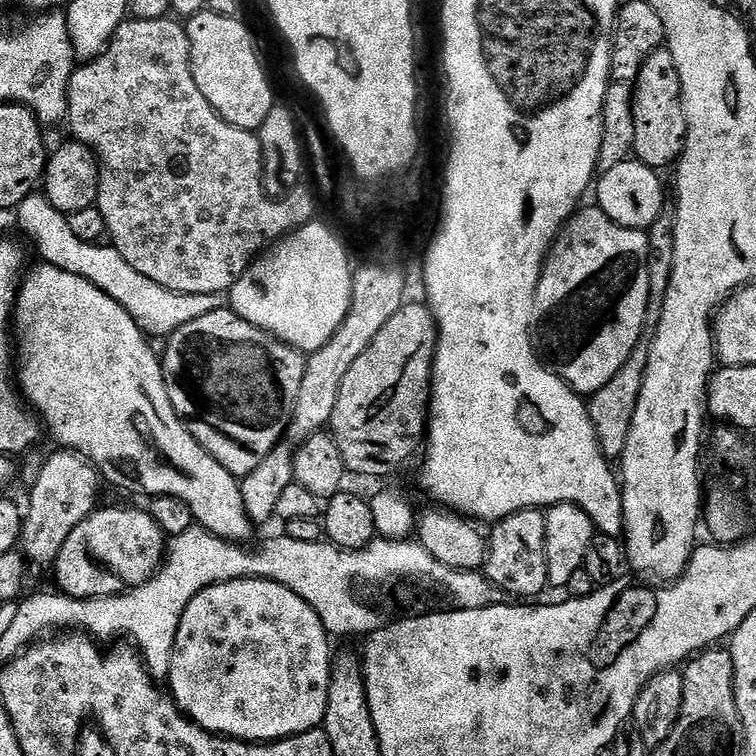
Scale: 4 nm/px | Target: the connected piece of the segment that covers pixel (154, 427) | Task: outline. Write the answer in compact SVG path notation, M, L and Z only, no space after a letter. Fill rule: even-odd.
M37 263L36 270L23 279L17 293L14 305L14 336L20 339L20 356L18 352L18 364L20 360L20 372L18 368L18 388L23 399L34 409L35 415L42 421L43 427L57 440L61 449L76 453L84 457L89 464L95 466L99 475L105 481L117 484L120 488L141 488L145 492L145 497L173 496L186 506L190 506L193 521L199 527L205 528L208 532L213 532L218 538L233 542L244 542L244 539L254 531L254 525L244 512L244 503L240 493L240 480L232 476L230 470L218 463L199 445L194 437L188 433L184 421L180 420L174 410L174 406L168 397L168 391L164 385L164 365L161 357L154 349L148 345L149 337L136 324L134 318L108 294L104 293L98 286L87 281L86 278L78 274L68 273L66 270L58 269L52 264Z

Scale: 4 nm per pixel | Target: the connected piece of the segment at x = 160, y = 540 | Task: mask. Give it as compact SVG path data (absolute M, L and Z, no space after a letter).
M103 508L91 512L66 538L54 565L55 587L75 600L99 600L137 588L156 575L166 555L164 531L147 510Z

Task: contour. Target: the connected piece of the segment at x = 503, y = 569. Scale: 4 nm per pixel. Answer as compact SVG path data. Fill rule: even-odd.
M523 508L513 516L495 521L496 528L487 537L488 558L482 569L488 581L512 598L536 598L543 588L549 587L546 566L546 522L539 508Z

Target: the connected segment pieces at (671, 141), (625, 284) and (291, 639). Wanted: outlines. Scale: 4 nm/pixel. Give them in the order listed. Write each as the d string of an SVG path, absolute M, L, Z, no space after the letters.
M661 46L647 56L635 73L634 79L634 156L646 166L663 170L667 164L672 166L679 161L688 133L680 97L678 66L674 66L674 58L668 53L667 47Z
M581 207L573 215L572 219L560 229L560 235L552 243L552 248L548 252L548 258L544 261L544 269L540 272L540 281L534 294L534 310L532 311L531 333L534 347L542 357L543 363L551 371L555 372L577 396L581 398L591 398L618 370L622 370L629 363L632 351L636 348L636 343L640 340L640 335L644 332L644 319L648 316L648 300L653 299L652 287L650 286L650 236L647 231L639 228L623 228L614 223L605 212L599 207Z
M231 580L225 584L215 584L199 592L182 614L166 684L180 711L207 732L214 732L217 736L245 742L284 740L288 736L297 736L310 731L311 728L321 727L324 723L334 663L334 651L332 652L328 643L330 643L328 631L322 626L318 614L314 614L312 607L306 602L302 602L302 598L298 598L298 594L294 594L294 590L286 590L286 586L273 580Z

